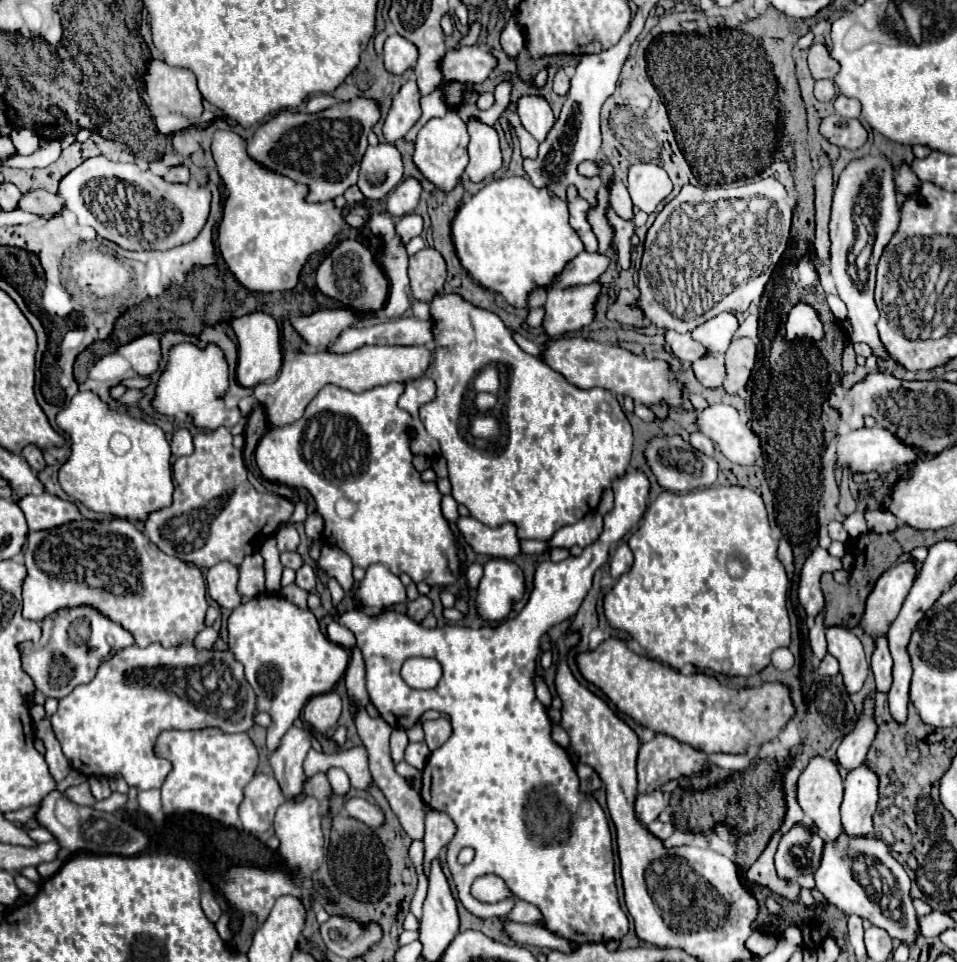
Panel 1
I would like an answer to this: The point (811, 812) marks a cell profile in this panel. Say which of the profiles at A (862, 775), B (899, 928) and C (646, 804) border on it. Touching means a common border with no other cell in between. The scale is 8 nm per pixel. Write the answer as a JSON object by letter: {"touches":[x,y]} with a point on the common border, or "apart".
{"A":{"touches":[840,806]},"B":{"touches":[836,837]},"C":"apart"}

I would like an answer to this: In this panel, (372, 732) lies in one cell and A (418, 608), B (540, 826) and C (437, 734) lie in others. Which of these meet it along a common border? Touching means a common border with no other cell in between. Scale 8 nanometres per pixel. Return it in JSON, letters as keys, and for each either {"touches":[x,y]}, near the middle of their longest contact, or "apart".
{"A":"apart","B":{"touches":[386,722]},"C":"apart"}

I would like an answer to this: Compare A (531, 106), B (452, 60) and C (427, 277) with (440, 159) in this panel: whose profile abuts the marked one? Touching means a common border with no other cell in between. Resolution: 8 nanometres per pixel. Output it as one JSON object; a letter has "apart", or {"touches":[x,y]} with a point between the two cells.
{"A":"apart","B":"apart","C":"apart"}

